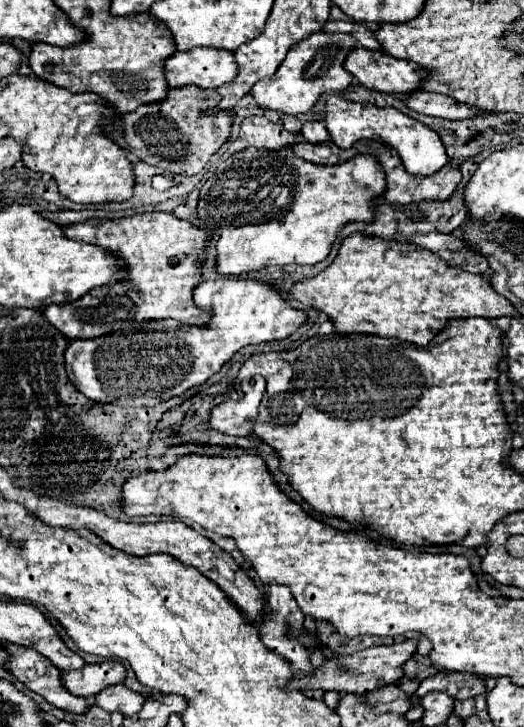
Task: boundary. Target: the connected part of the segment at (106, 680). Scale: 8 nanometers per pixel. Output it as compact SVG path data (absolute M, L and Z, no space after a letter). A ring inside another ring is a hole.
M119 661L85 665L79 671L63 673L63 683L77 697L93 697L111 685L125 683L125 667Z

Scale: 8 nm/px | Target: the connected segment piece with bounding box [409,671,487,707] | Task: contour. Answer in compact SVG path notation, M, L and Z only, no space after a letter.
M439 671L439 675L425 679L419 689L409 697L411 705L417 707L421 697L427 691L445 691L453 699L465 700L477 695L487 695L485 683L477 679L473 673L457 673L457 671Z

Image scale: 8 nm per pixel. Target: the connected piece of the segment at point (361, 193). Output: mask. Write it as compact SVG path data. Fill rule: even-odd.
M251 147L251 149L243 149L243 151L233 153L231 157L227 157L217 167L217 171L203 183L201 195L199 195L199 203L197 203L197 215L199 215L199 221L205 227L219 227L219 241L217 241L217 247L215 247L217 249L217 271L221 275L227 275L227 277L243 277L249 271L257 271L257 269L271 267L271 265L289 265L289 263L313 265L313 263L323 261L329 255L329 251L333 247L333 241L335 241L337 231L339 231L341 225L345 225L349 221L371 221L373 219L373 209L375 209L375 201L373 199L379 197L383 193L383 189L385 189L385 173L383 173L383 167L371 155L355 155L347 163L327 167L327 165L315 165L315 163L303 161L303 159L295 157L293 153Z

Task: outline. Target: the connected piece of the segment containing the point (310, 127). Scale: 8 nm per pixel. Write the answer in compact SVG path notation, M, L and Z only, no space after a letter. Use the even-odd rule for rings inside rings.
M323 121L305 123L303 129L301 129L301 135L303 135L305 141L309 141L309 143L323 143L323 141L329 139L329 133L327 133Z

